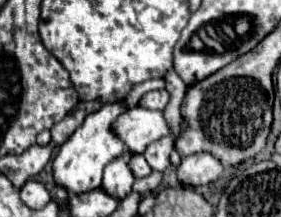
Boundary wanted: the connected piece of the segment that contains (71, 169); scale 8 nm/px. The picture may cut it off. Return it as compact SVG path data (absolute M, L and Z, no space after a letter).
M114 101L114 103L104 103L102 109L86 115L82 127L78 127L72 133L72 137L58 149L58 155L54 159L54 179L58 185L68 189L70 193L84 193L84 191L98 189L102 185L104 167L114 157L126 151L126 145L114 133L114 127L112 127L112 123L126 111L128 107L124 105L124 101Z

